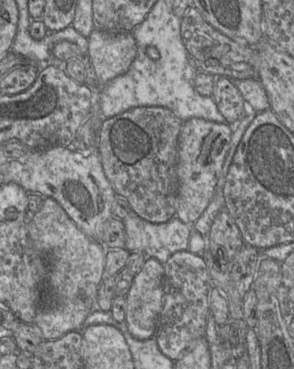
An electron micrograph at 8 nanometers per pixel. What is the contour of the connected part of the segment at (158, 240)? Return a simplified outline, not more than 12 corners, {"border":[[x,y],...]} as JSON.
{"border":[[131,211],[125,248],[164,264],[188,250],[193,225],[152,223]]}

